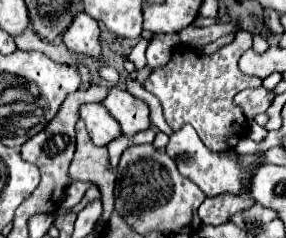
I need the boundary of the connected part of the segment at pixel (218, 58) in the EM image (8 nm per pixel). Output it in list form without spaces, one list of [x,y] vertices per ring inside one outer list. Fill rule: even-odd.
[[[240,31],[234,39],[234,43],[224,45],[212,55],[198,55],[198,51],[188,51],[188,53],[178,53],[178,49],[172,53],[172,59],[164,65],[152,71],[152,75],[144,81],[144,89],[154,93],[162,107],[164,107],[164,117],[172,129],[180,129],[182,125],[190,123],[202,143],[212,149],[212,151],[224,151],[228,149],[226,137],[228,135],[238,135],[244,137],[248,131],[246,117],[240,107],[234,105],[234,95],[242,89],[250,87],[260,87],[262,81],[254,79],[250,75],[244,75],[238,69],[238,59],[244,51],[252,47],[252,35],[246,31]]]

